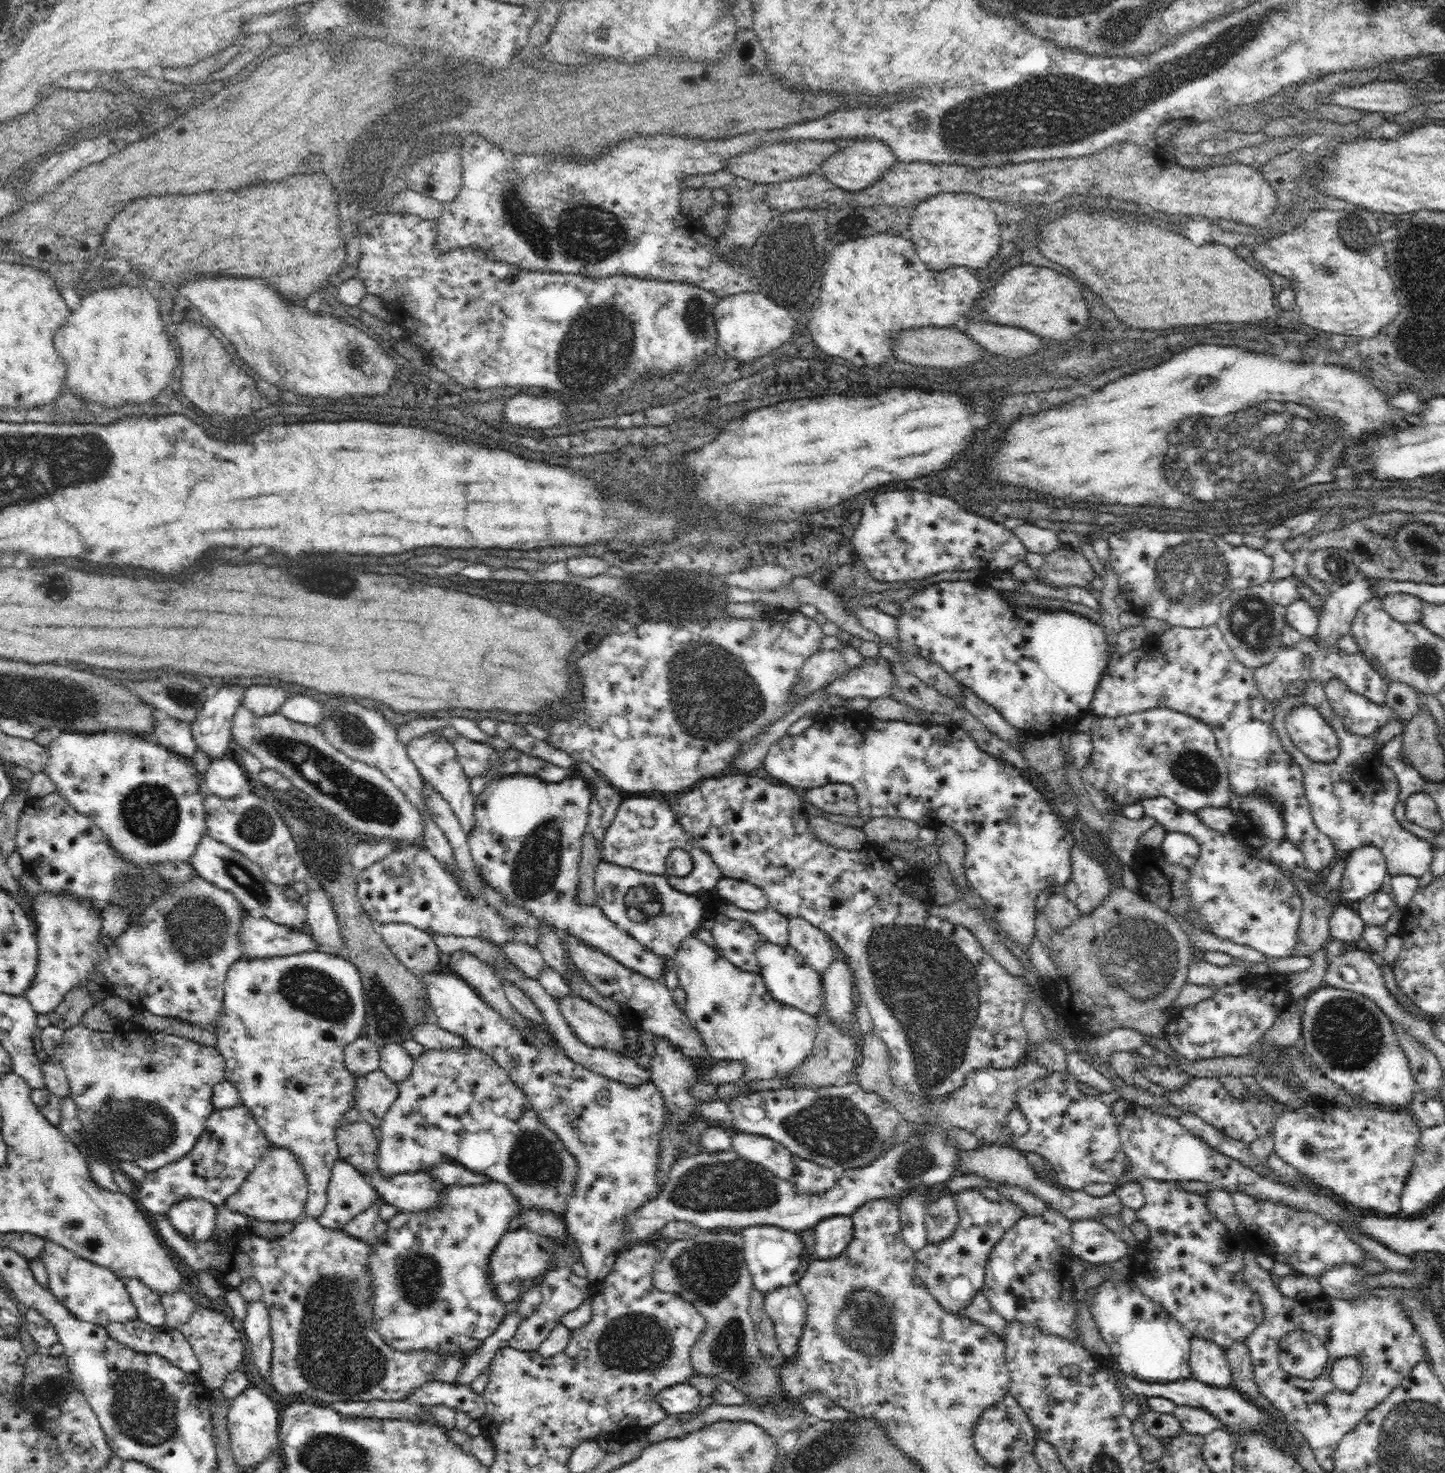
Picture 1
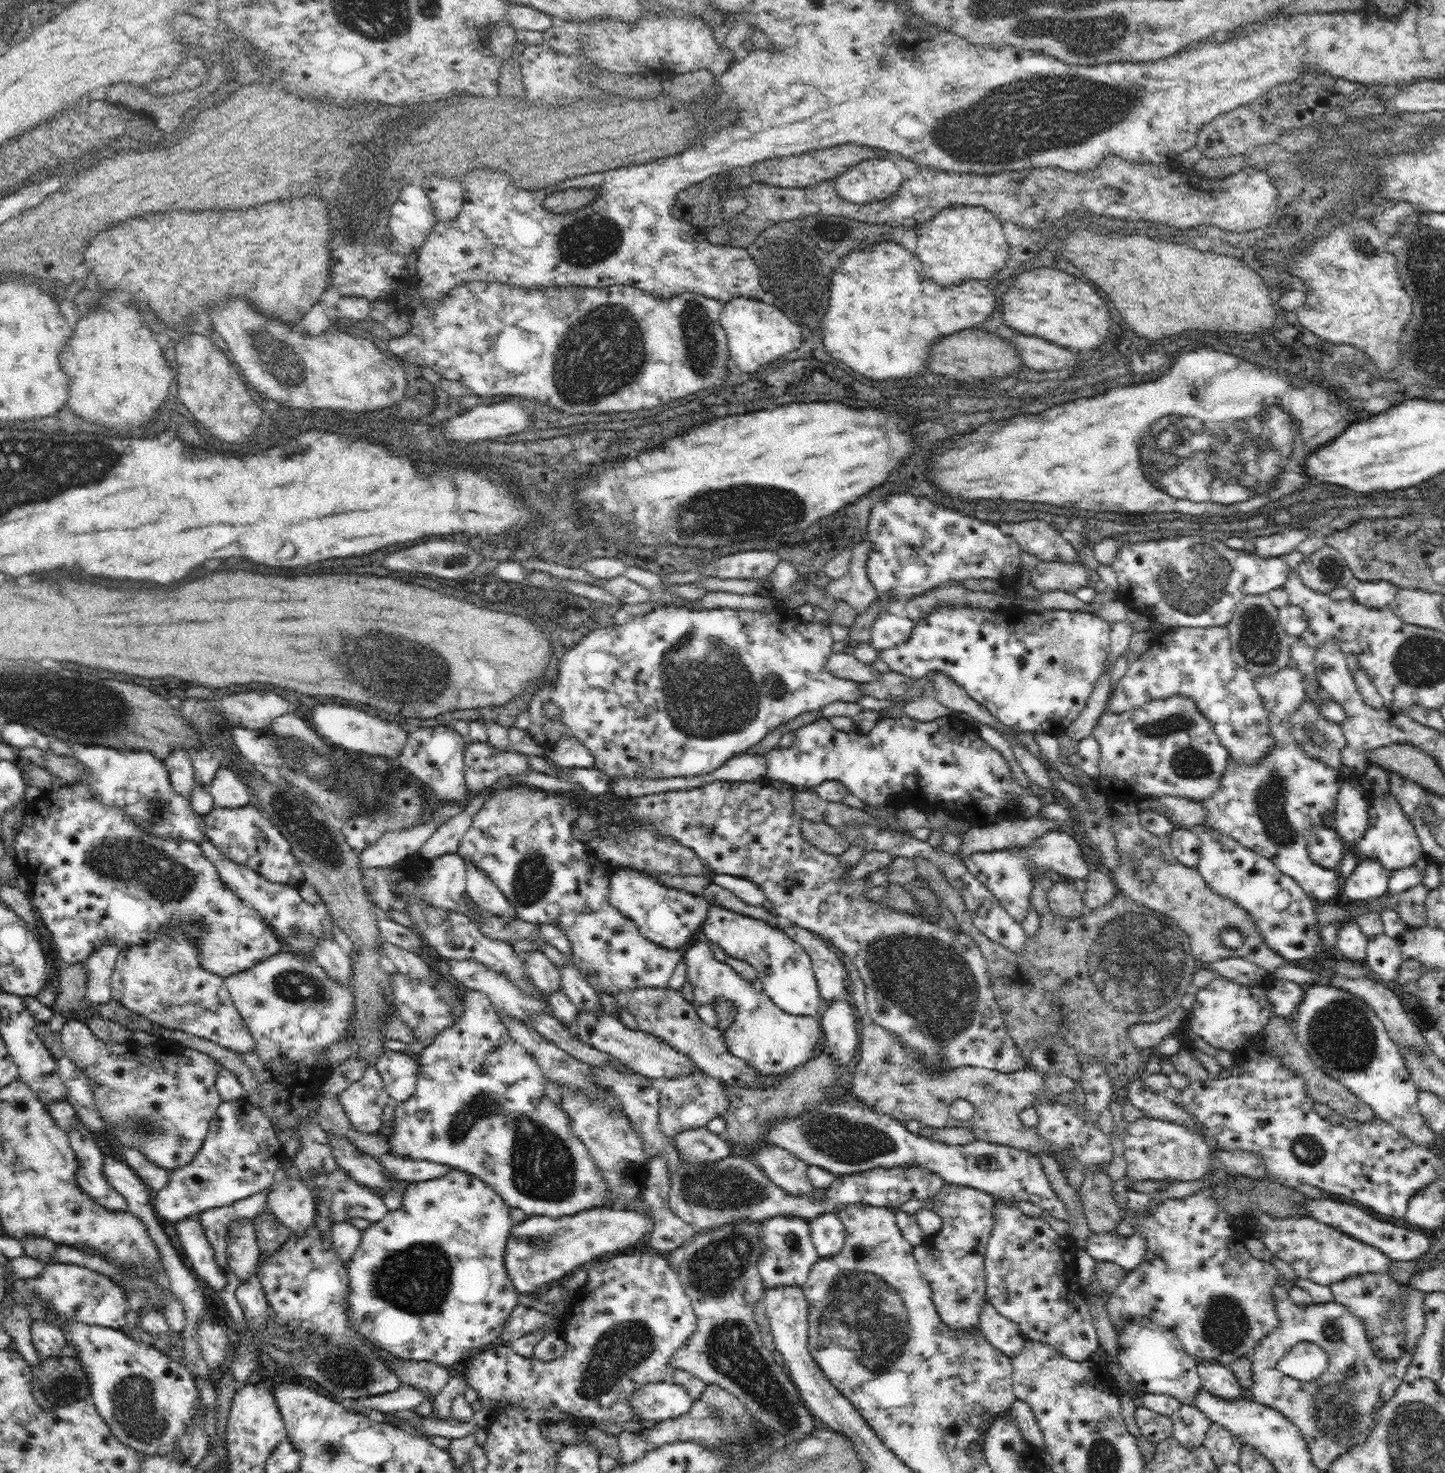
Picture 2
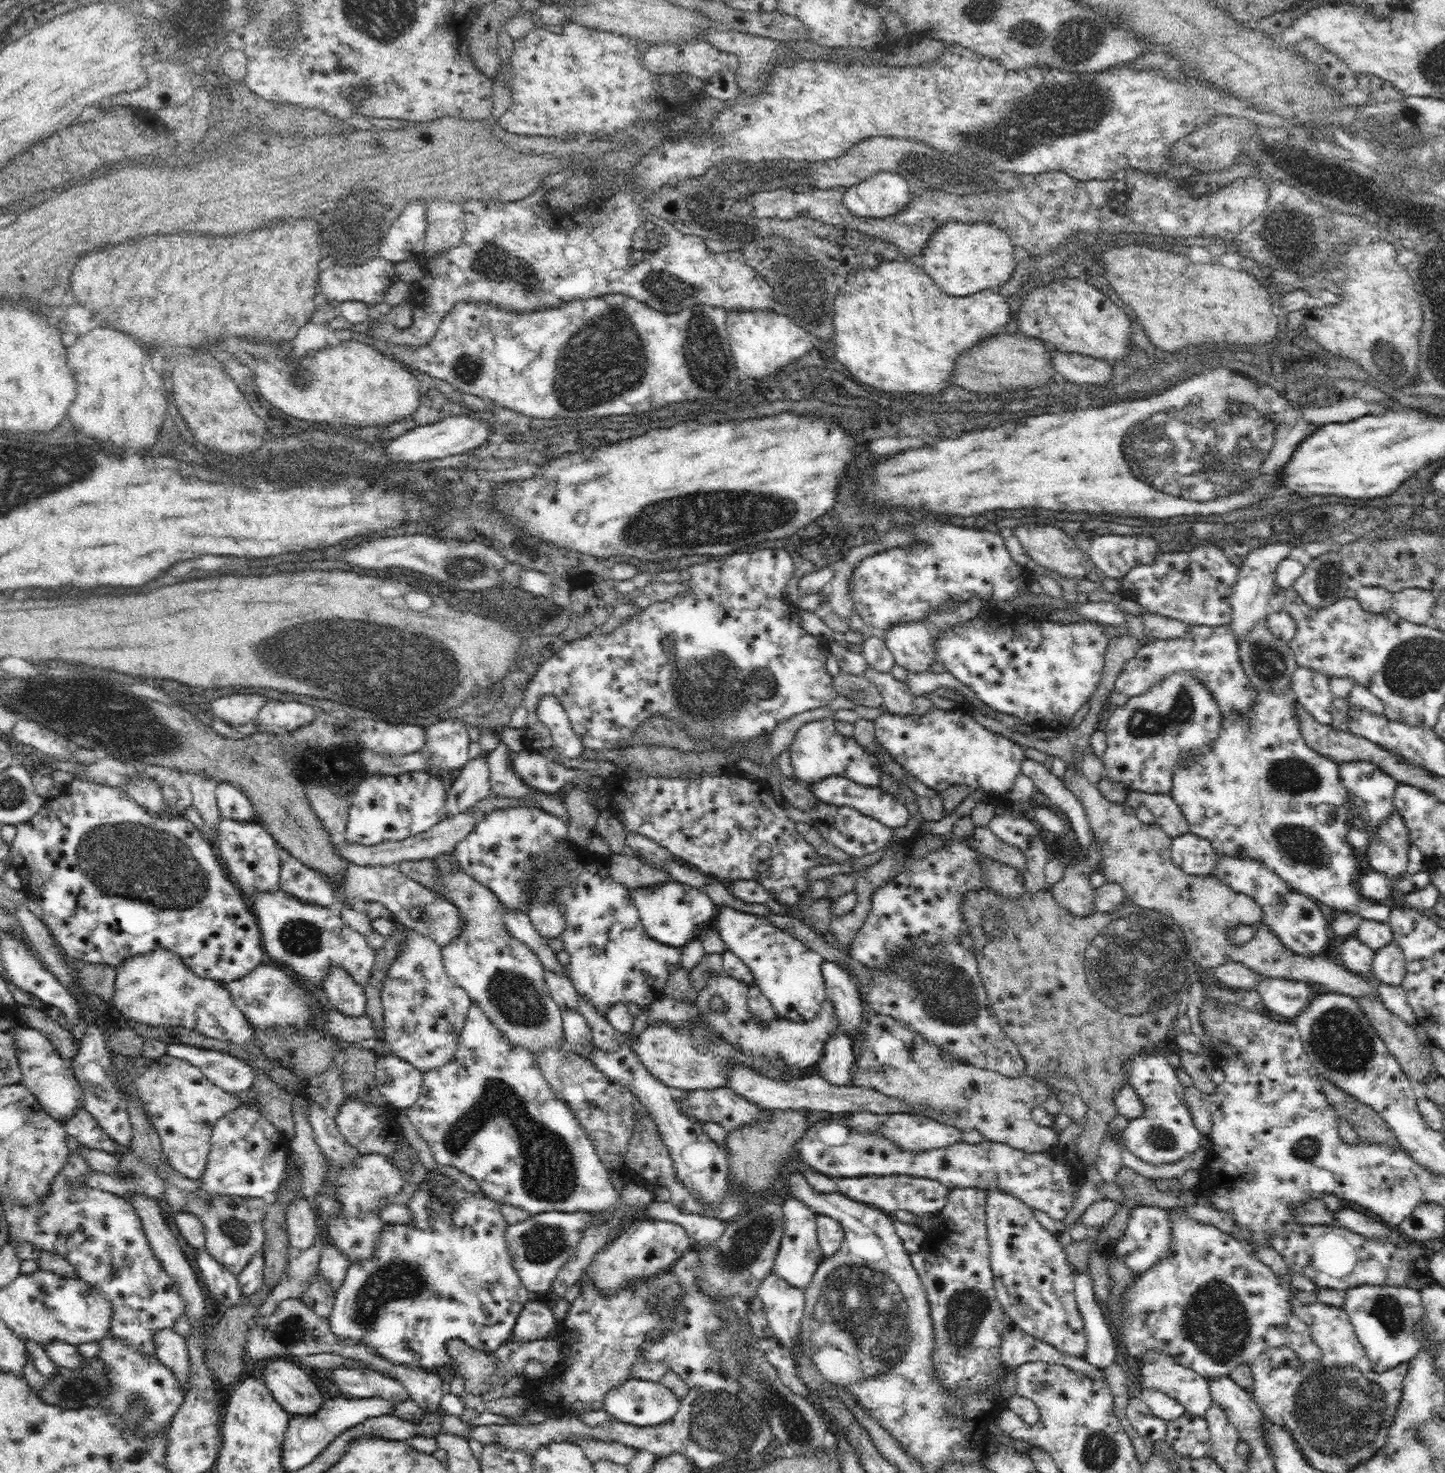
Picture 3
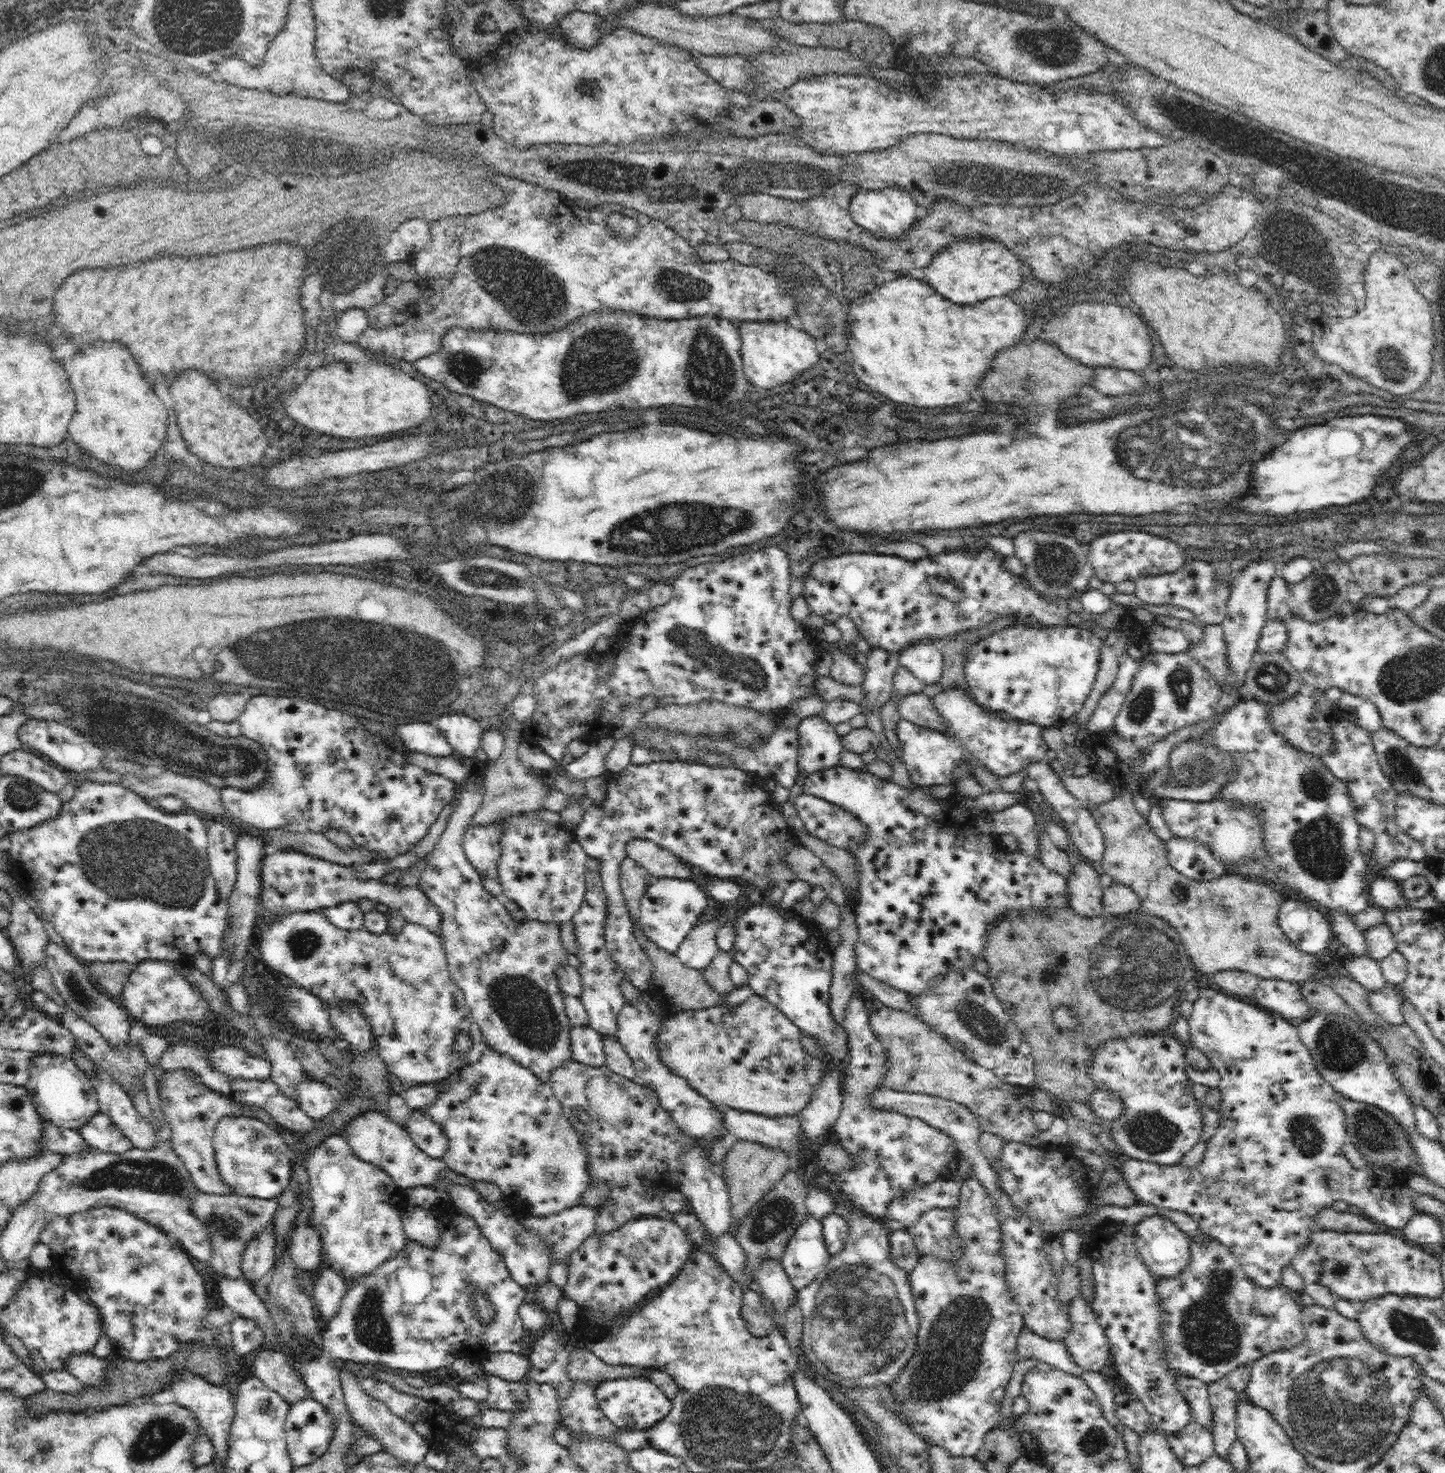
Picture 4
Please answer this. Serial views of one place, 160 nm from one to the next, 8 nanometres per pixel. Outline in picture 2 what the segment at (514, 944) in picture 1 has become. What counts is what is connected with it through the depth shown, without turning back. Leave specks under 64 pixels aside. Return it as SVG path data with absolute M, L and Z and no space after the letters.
M528 951L522 957L527 975L543 994L549 997L562 990L559 968L542 951Z

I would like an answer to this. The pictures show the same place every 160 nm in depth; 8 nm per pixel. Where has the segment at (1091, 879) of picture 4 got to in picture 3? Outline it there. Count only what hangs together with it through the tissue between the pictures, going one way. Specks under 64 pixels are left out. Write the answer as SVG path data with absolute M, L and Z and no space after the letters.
M1092 839L1088 857L1064 867L1062 878L1050 888L1056 902L1074 916L1085 917L1095 910L1094 891L1090 886L1091 874L1100 869L1101 850Z

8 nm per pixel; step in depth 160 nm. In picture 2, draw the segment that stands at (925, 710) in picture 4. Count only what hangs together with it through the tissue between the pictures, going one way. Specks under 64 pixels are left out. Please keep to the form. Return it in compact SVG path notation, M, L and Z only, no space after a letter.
M851 651L833 652L826 662L826 671L841 679L860 682L872 682L882 675L872 667L855 659Z

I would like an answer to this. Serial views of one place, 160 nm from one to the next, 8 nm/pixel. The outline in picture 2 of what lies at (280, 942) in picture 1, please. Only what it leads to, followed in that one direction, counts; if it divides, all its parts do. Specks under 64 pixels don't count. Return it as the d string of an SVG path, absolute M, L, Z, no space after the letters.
M76 782L60 787L59 790L47 790L36 797L25 807L25 816L20 832L14 840L14 856L17 870L29 883L31 889L31 902L35 910L41 915L45 926L52 933L52 938L57 945L58 954L64 962L68 964L84 963L85 960L95 953L95 950L102 946L106 941L114 943L120 950L128 950L133 944L148 944L159 935L162 927L174 925L176 929L184 927L184 935L192 941L192 946L198 947L198 959L202 968L220 975L222 979L228 978L235 972L244 972L247 968L256 966L259 962L278 954L285 949L276 937L276 933L266 921L259 916L258 911L250 904L246 904L237 894L224 886L220 877L217 875L216 867L204 856L202 847L191 840L174 840L173 838L160 838L153 834L148 834L137 828L137 824L122 809L118 809L115 804L106 806L101 803L99 798L83 783Z

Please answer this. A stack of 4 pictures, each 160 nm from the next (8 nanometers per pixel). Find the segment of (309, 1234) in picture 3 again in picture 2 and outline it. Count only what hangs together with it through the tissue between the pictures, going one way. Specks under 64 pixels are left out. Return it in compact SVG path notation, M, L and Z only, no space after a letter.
M278 1172L268 1189L267 1209L296 1236L306 1233L316 1212L312 1189L298 1175L282 1177Z

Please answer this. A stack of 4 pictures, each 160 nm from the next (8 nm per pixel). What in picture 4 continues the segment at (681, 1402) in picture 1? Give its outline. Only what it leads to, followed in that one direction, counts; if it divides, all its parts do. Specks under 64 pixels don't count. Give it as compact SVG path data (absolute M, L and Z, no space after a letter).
M630 1376L604 1380L594 1389L598 1406L618 1429L628 1428L630 1431L641 1433L648 1427L654 1426L671 1411L671 1400L656 1384L645 1377Z

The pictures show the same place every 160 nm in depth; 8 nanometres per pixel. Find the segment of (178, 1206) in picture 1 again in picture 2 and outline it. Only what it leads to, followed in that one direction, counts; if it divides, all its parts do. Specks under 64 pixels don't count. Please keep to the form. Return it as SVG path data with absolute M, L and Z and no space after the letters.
M198 1215L184 1217L175 1224L176 1232L197 1275L202 1277L218 1294L225 1287L230 1273L218 1266L212 1244L198 1221Z

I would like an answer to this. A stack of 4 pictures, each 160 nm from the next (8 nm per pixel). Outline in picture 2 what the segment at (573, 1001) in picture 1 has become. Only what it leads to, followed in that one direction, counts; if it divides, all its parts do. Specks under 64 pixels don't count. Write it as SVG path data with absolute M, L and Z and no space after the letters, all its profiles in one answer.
M580 1012L578 1014L577 1036L584 1043L604 1052L612 1059L622 1062L632 1072L648 1078L672 1078L673 1076L688 1076L697 1068L688 1057L680 1055L666 1040L662 1040L653 1034L642 1030L629 1030L620 1019L609 1016L606 1012Z

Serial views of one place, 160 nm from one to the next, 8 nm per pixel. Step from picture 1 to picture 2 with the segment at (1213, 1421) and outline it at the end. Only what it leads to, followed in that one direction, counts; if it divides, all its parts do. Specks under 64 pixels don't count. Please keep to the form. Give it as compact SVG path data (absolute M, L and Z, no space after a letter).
M1183 1404L1170 1416L1173 1424L1172 1436L1186 1448L1203 1444L1206 1433L1213 1423L1197 1406Z

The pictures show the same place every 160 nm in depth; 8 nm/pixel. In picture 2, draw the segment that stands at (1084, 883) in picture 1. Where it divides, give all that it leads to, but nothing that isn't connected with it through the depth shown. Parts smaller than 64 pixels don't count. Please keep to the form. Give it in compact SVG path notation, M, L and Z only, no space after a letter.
M1103 868L1088 871L1085 881L1087 885L1082 895L1086 911L1108 904L1118 893L1112 875Z

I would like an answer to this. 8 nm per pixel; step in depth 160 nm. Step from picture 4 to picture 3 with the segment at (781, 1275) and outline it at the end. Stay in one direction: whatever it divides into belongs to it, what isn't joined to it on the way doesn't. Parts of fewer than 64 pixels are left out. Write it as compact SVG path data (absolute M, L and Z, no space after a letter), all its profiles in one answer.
M768 1273L760 1282L757 1295L767 1312L768 1326L777 1338L794 1353L801 1336L801 1320L805 1308L804 1291L786 1282L777 1274Z

